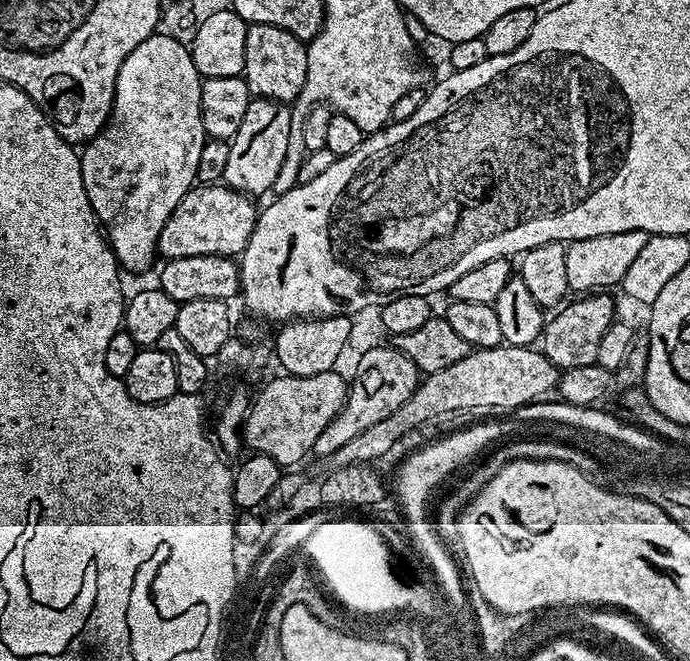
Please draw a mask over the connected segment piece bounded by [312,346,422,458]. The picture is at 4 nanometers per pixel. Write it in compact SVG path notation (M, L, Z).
M394 346L366 349L356 364L356 373L350 376L348 397L342 410L329 422L326 430L318 434L318 442L314 442L312 452L324 458L331 458L346 442L351 441L370 426L377 425L390 414L394 414L398 406L402 406L412 397L421 379L420 369Z

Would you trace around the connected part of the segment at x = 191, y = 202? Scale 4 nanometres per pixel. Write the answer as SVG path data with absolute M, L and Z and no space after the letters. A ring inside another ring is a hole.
M223 182L194 186L182 198L182 202L178 202L174 214L170 214L170 218L166 218L166 226L162 226L162 234L156 243L157 253L161 257L164 256L165 261L174 258L194 258L195 256L239 257L256 225L258 208L252 204L255 204L253 197L234 190Z

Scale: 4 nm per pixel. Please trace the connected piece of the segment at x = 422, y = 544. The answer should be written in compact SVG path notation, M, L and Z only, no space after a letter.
M510 418L500 422L478 424L450 434L412 453L399 468L396 478L396 490L400 500L398 504L401 513L405 516L409 536L416 548L426 552L432 558L432 562L436 564L436 568L440 568L440 572L457 572L459 567L445 548L447 545L443 542L430 517L430 508L428 512L426 502L432 490L438 485L441 487L454 473L457 473L466 463L474 460L476 456L481 455L488 447L513 437L519 428L519 424Z

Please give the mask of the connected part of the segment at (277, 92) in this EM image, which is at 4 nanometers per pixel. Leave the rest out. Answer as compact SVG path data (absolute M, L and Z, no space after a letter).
M265 24L248 25L242 75L249 92L261 100L277 100L280 104L291 105L302 94L302 86L306 86L307 53L305 41L294 38L290 30Z

